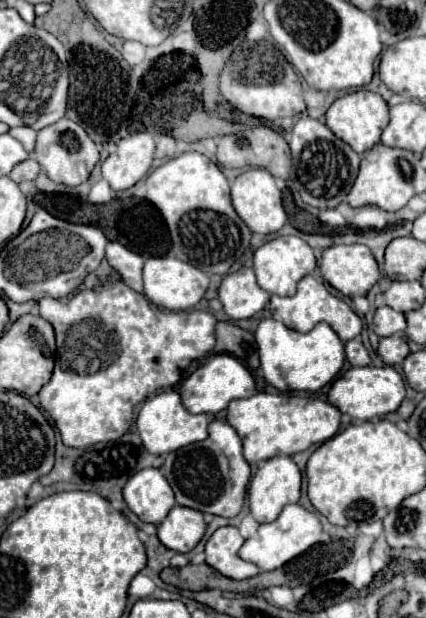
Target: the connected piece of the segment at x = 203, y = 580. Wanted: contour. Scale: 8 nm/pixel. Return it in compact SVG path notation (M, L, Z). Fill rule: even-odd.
M186 564L184 568L164 568L160 572L160 578L172 586L184 588L184 590L206 590L206 588L218 588L224 592L250 592L254 590L254 578L248 580L232 580L222 574L218 574L208 564Z

